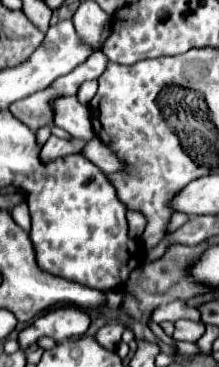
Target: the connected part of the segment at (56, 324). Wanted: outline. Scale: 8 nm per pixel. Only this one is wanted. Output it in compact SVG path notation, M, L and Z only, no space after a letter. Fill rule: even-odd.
M56 308L44 316L40 316L36 322L32 322L28 328L24 328L18 336L20 348L28 348L28 344L36 342L40 336L50 336L56 342L62 342L64 338L82 336L88 330L88 314L80 308Z

